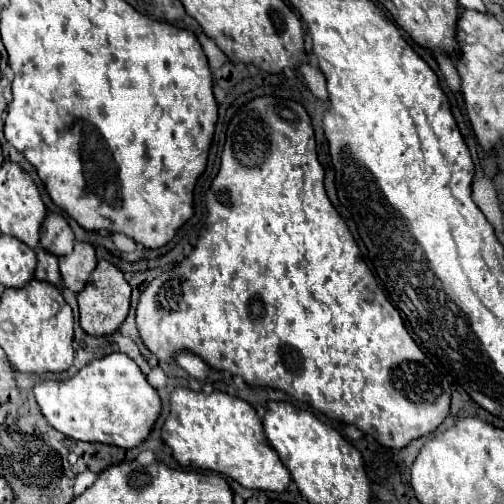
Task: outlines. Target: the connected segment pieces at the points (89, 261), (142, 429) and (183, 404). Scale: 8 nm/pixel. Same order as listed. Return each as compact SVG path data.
M75 242L75 248L71 252L71 256L61 256L59 258L59 270L61 270L61 278L65 282L65 286L73 292L83 290L83 286L87 284L91 270L97 266L97 256L95 256L95 248L87 242Z
M123 352L93 360L69 380L39 382L33 386L33 394L43 416L57 432L73 440L121 448L139 446L161 412L161 400L155 388L145 380L137 364L129 356L123 356Z
M181 386L169 394L169 402L171 412L161 428L161 436L181 466L199 466L221 472L245 488L267 492L283 492L287 488L291 474L267 442L261 418L245 400L231 398L225 392L205 396L203 392Z

